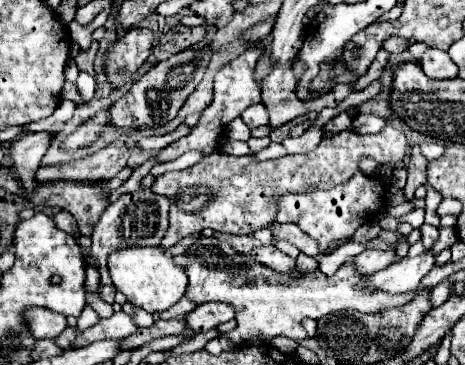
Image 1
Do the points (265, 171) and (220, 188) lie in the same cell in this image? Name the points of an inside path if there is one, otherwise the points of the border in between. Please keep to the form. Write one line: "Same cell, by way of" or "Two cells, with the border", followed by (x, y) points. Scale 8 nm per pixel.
Same cell, by way of (236, 194)

